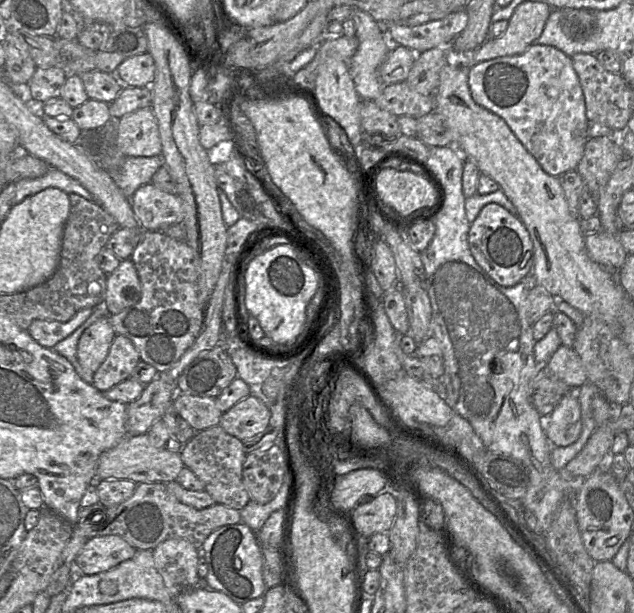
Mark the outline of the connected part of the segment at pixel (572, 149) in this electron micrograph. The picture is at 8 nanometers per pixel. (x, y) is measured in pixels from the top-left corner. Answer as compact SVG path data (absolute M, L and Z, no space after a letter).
M532 44L522 54L472 66L468 84L473 100L500 116L547 174L560 177L577 169L589 140L588 119L571 57L554 46Z

